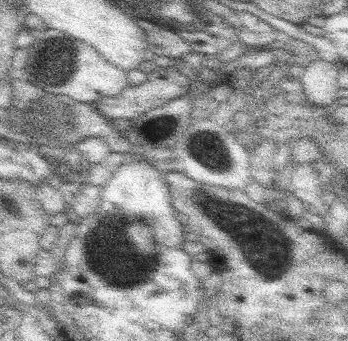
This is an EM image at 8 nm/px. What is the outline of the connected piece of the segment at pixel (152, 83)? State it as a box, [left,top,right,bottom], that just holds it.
[95,67,191,123]

